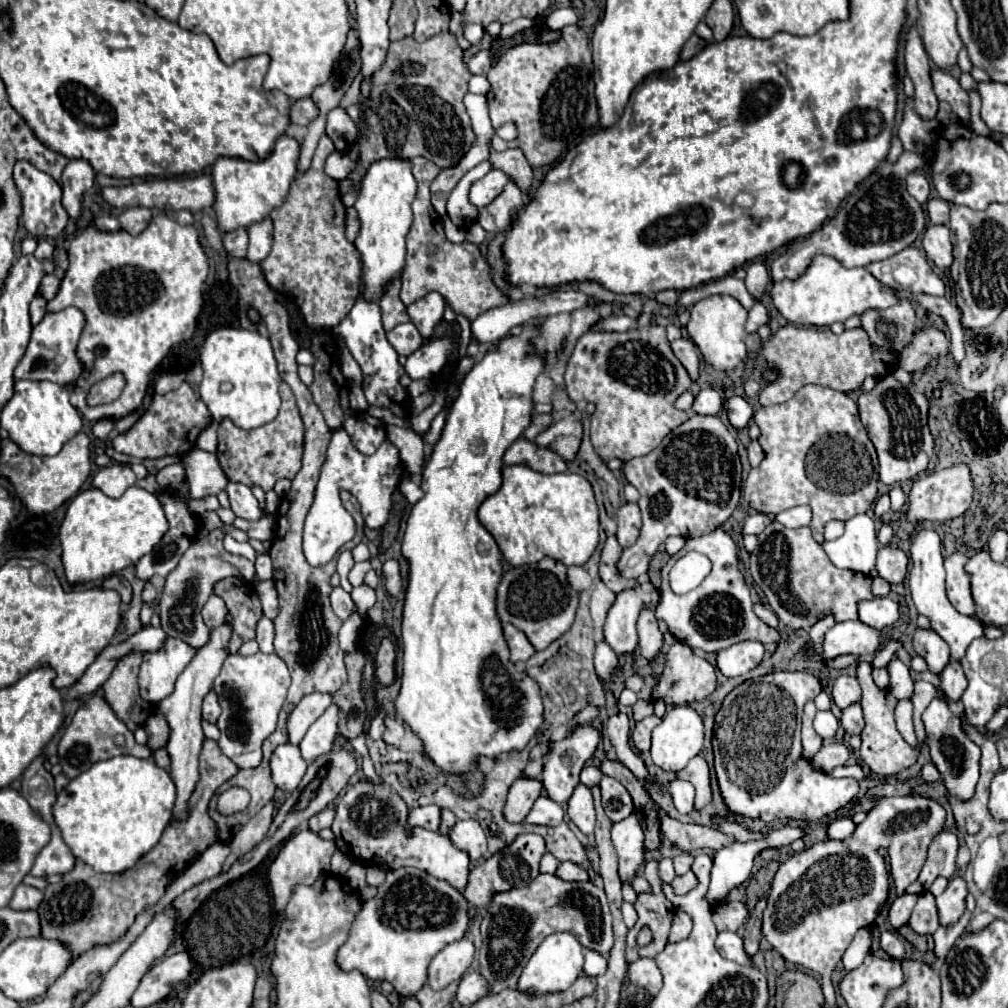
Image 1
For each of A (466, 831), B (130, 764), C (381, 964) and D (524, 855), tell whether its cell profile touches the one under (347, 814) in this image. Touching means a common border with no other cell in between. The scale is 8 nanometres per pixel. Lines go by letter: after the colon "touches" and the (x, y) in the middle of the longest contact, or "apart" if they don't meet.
A: touches (459, 849)
B: apart
C: touches (428, 874)
D: touches (467, 878)

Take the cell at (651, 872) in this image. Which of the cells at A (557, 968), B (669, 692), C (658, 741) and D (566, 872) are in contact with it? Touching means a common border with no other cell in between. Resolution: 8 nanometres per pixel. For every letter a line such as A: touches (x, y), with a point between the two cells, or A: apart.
A: apart
B: apart
C: apart
D: apart

